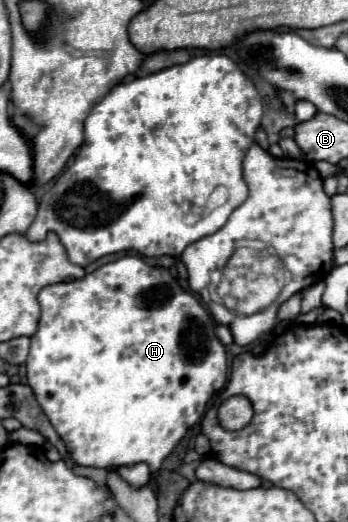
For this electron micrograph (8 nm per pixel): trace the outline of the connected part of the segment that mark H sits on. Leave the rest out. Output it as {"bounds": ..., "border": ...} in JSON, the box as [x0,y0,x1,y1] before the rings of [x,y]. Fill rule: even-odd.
{"bounds":[26,255,228,473],"border":[[[128,255],[128,257],[122,257],[114,263],[102,265],[82,279],[48,285],[38,293],[38,303],[42,307],[42,317],[40,317],[38,331],[30,337],[32,343],[30,343],[30,355],[28,355],[28,361],[26,361],[28,385],[32,387],[38,405],[44,409],[44,413],[52,421],[54,429],[58,431],[58,435],[66,443],[72,459],[78,465],[104,467],[104,469],[116,469],[116,467],[122,467],[122,465],[130,467],[130,465],[136,465],[140,461],[146,461],[150,465],[152,473],[158,473],[164,457],[186,435],[186,431],[202,419],[208,401],[226,383],[228,359],[226,359],[224,345],[214,335],[216,321],[210,317],[210,313],[200,305],[200,301],[192,293],[186,293],[176,283],[176,279],[170,275],[168,269],[150,267],[140,257],[134,257],[134,255]]]}

